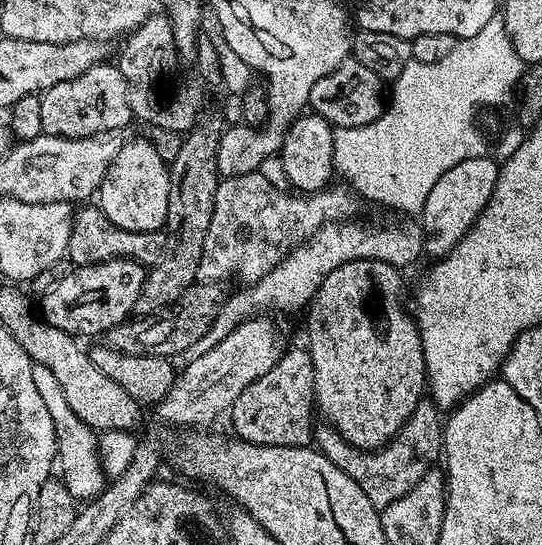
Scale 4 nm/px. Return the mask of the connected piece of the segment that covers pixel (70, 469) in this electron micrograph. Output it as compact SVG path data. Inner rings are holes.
M32 363L33 383L37 387L38 394L41 395L42 402L46 405L46 410L50 413L51 421L54 422L56 450L58 468L62 470L61 477L67 489L73 497L79 501L87 501L95 498L103 491L106 483L104 471L101 468L99 441L97 433L67 405L66 396L62 391L62 386L42 363Z

